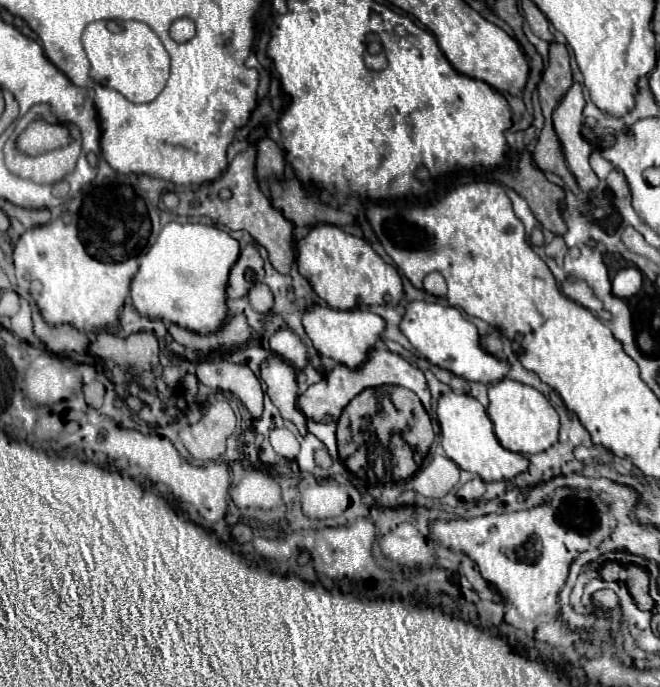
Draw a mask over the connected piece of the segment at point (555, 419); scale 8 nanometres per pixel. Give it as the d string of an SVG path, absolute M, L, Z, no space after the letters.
M501 379L489 385L489 407L487 415L495 427L499 443L515 453L541 453L557 443L559 439L559 415L553 405L533 387L513 379Z

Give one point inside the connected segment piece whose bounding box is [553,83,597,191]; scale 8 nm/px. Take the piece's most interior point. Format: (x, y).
(567, 117)

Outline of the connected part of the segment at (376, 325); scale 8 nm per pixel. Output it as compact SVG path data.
M311 303L303 309L301 323L305 327L307 337L313 341L313 347L323 355L333 359L335 363L347 365L351 369L359 367L371 349L371 345L381 337L385 329L385 321L371 313L371 311L361 311L361 309L349 309L349 311L339 311L331 307L323 307L319 303Z

